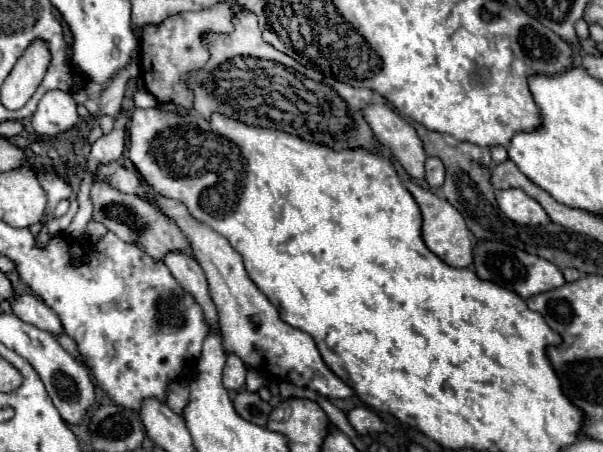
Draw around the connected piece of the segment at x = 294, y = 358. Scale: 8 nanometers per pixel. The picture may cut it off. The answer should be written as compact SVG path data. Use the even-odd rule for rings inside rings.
M118 161L100 163L100 167L96 167L94 181L106 181L110 187L116 187L118 191L124 191L128 195L140 195L140 199L148 199L148 203L156 203L156 207L160 207L160 211L164 211L168 219L176 219L176 225L180 227L180 231L184 231L184 237L188 239L188 245L192 247L194 257L208 279L208 291L220 315L220 335L224 339L226 355L238 355L248 367L258 367L258 357L260 357L268 373L272 375L276 373L276 377L282 381L292 381L296 387L314 389L320 395L330 399L334 397L346 399L352 395L352 389L326 367L326 363L322 361L316 349L314 339L308 333L290 327L278 317L276 307L248 277L244 263L240 259L240 253L222 235L216 235L212 227L208 227L206 223L200 223L198 219L192 219L184 203L176 203L176 199L164 199L164 195L156 195L156 193L150 195L146 191L148 185L144 183L144 179L140 179L138 171L128 169Z

